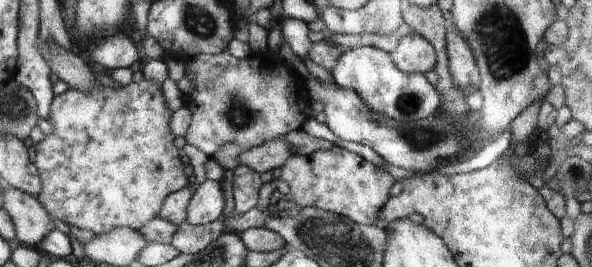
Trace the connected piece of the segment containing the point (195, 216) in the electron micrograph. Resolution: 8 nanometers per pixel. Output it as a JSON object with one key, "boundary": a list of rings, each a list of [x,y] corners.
{"boundary":[[[207,179],[195,185],[187,207],[187,222],[192,225],[206,225],[221,219],[225,214],[225,196],[220,183]]]}

